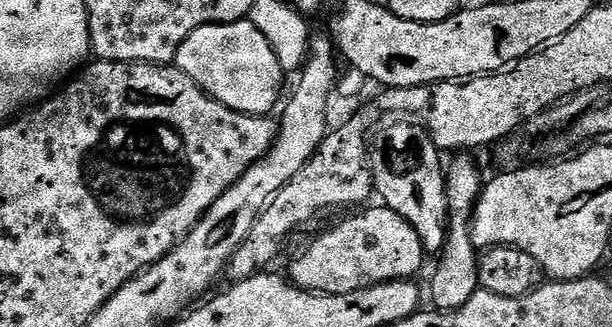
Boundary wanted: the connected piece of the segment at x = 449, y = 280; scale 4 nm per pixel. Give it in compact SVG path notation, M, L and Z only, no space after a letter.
M460 152L455 155L456 158L452 163L446 166L446 181L444 191L448 197L448 235L446 236L446 244L438 255L440 263L436 266L436 271L432 274L432 302L437 311L457 310L462 308L462 304L466 304L466 300L470 300L470 296L474 296L474 292L480 289L480 277L478 276L478 251L474 240L472 239L472 217L476 211L476 202L480 198L480 192L486 185L486 178L480 175L480 166L475 162L473 155L468 152Z

